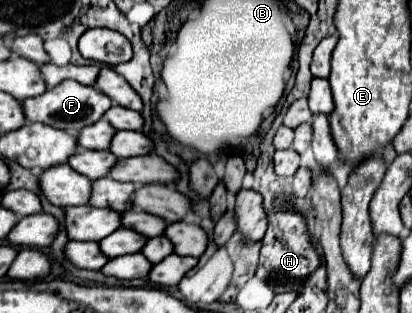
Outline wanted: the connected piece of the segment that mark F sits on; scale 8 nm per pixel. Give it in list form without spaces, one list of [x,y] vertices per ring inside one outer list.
[[[65,80],[59,86],[49,88],[45,94],[23,102],[23,110],[25,110],[27,120],[41,122],[41,124],[47,124],[47,126],[53,126],[59,130],[67,130],[67,132],[79,132],[85,126],[95,124],[109,108],[111,108],[109,96],[105,96],[95,86],[83,86],[75,80]]]

